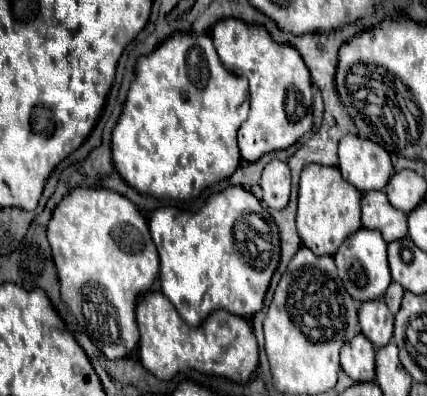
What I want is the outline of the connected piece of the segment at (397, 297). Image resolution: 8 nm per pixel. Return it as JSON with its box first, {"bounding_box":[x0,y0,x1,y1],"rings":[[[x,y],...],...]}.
{"bounding_box":[384,283,404,313],"rings":[[[390,283],[390,287],[386,289],[386,295],[384,295],[384,301],[386,301],[386,305],[388,305],[388,309],[392,311],[392,313],[396,313],[398,309],[400,309],[400,301],[402,301],[402,293],[404,293],[404,289],[402,289],[402,285],[398,285],[398,283]]]}

